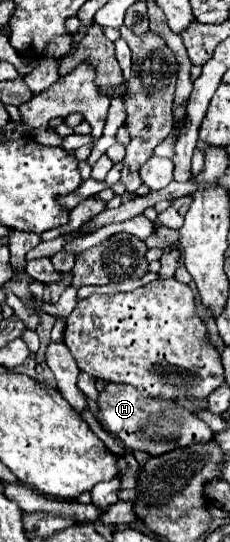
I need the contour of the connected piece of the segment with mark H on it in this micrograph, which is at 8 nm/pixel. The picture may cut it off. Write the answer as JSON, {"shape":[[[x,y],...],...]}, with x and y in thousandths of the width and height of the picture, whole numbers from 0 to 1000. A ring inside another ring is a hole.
{"shape":[[[465,708],[430,723],[422,745],[430,782],[483,801],[517,804],[561,830],[613,830],[657,841],[691,841],[796,823],[917,815],[926,808],[926,793],[883,775],[778,753],[752,738],[630,734],[561,708]]]}

